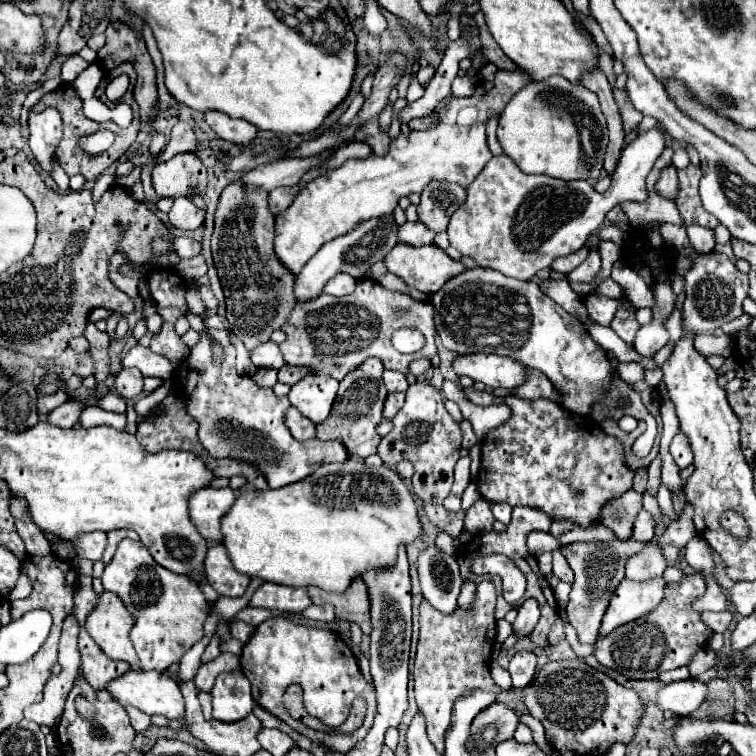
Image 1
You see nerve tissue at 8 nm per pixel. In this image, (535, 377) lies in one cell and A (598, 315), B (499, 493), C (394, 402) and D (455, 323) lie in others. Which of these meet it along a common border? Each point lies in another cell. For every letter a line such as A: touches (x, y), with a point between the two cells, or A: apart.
A: apart
B: touches (536, 398)
C: apart
D: touches (549, 379)

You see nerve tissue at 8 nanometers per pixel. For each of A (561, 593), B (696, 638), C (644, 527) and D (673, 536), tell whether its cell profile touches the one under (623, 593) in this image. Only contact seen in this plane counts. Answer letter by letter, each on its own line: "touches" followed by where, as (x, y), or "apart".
A: apart
B: touches (640, 617)
C: apart
D: apart

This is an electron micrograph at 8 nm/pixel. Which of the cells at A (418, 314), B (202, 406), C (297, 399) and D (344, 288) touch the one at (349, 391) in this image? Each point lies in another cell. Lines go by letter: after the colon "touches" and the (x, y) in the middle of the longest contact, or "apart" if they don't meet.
A: touches (363, 362)
B: touches (335, 439)
C: touches (332, 405)
D: apart

